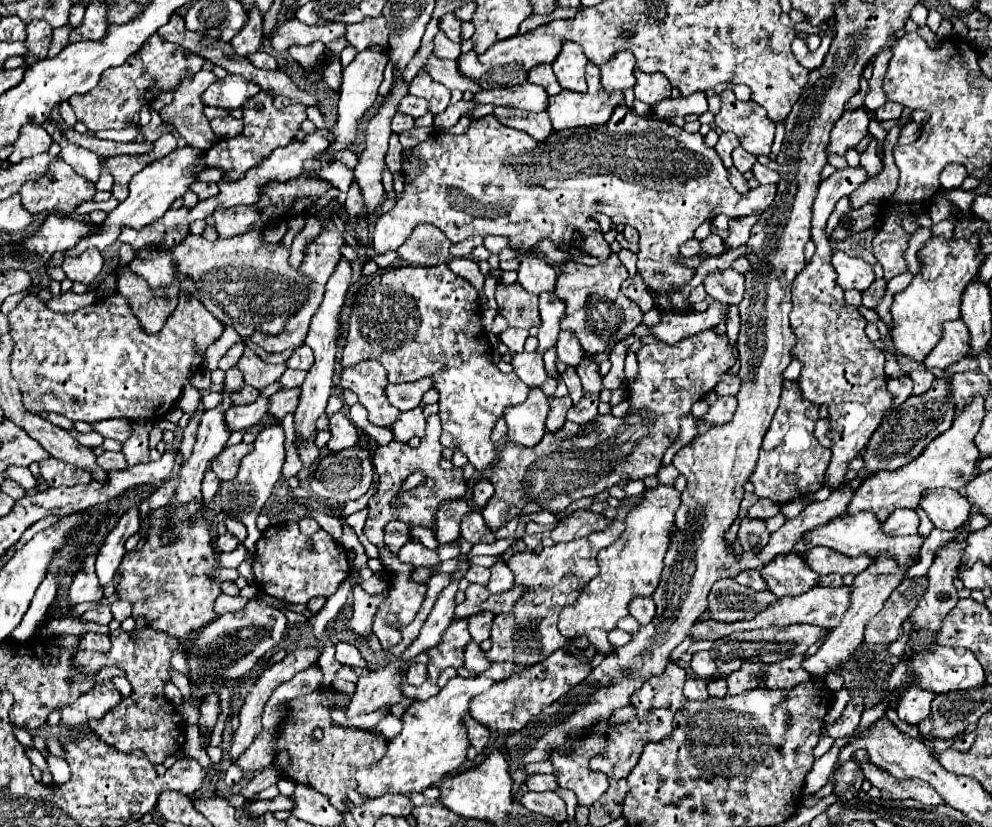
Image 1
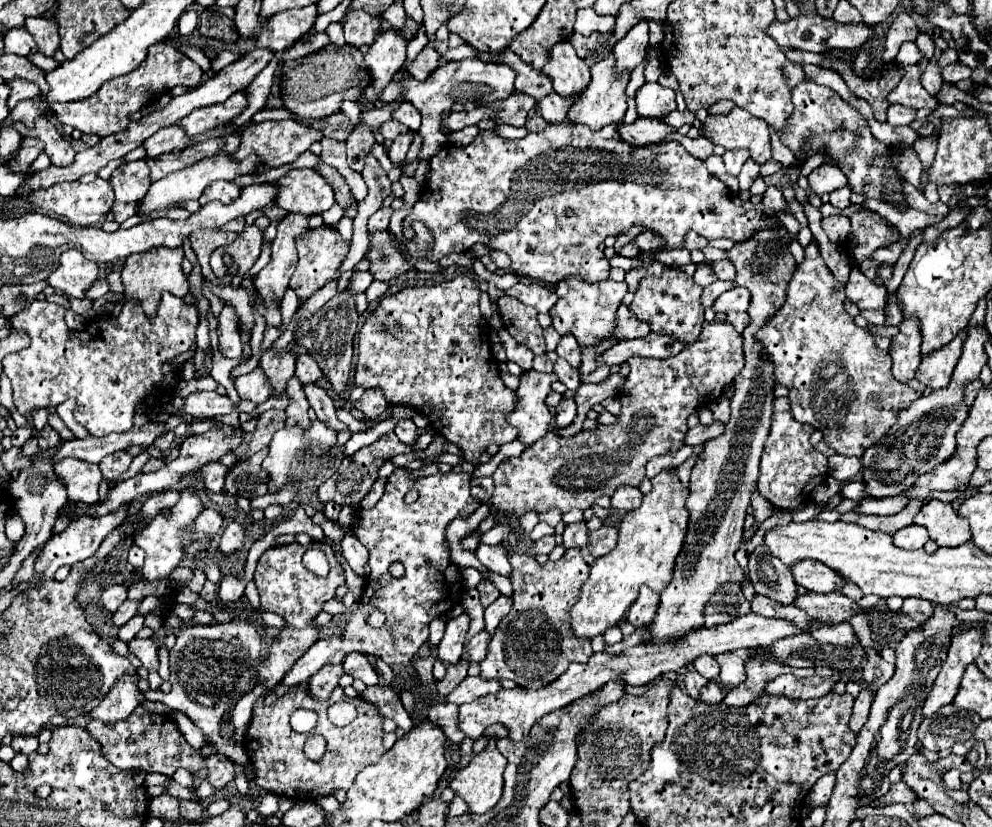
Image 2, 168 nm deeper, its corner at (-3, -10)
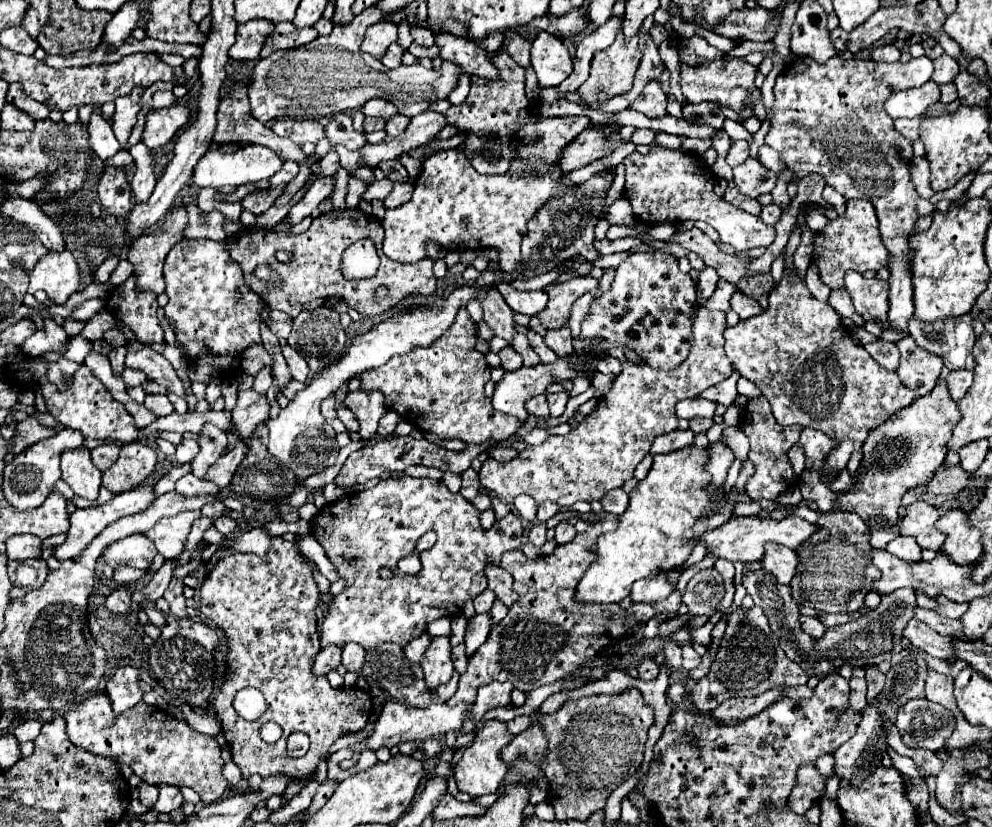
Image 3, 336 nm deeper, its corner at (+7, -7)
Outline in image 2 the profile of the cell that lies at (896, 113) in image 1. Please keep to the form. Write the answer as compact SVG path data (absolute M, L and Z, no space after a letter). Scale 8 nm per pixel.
M895 104L895 106L889 106L889 110L887 110L887 122L891 126L907 126L913 120L915 120L915 110L911 110L911 108Z

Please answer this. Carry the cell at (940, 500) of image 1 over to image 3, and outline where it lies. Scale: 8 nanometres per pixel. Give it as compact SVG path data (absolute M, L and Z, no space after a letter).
M923 501L911 503L905 509L905 515L901 517L899 533L915 537L917 543L921 545L921 549L939 551L943 541L945 541L945 537L943 537L943 533L939 533L935 529L937 519L939 519L939 513L937 513L935 507L923 503Z

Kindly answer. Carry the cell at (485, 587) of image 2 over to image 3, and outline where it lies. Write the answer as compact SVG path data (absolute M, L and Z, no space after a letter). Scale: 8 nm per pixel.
M483 591L479 597L473 599L473 607L475 607L475 613L489 613L491 607L493 607L493 601L495 601L495 593L493 591Z

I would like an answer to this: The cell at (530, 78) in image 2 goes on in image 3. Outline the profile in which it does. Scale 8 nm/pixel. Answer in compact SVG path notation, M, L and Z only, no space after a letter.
M447 33L435 35L435 45L439 47L439 57L443 61L451 61L459 65L467 75L479 75L487 79L495 79L499 75L497 67L491 65L491 59L481 51L473 41L453 39Z

